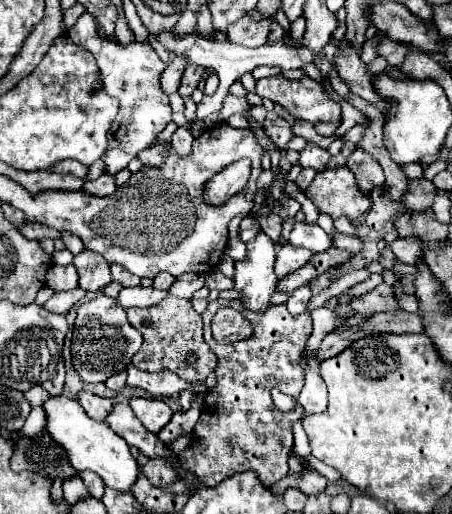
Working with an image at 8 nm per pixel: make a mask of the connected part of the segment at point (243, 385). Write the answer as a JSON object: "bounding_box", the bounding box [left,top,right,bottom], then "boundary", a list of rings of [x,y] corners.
{"bounding_box":[178,299,312,487],"boundary":[[[224,299],[212,301],[202,313],[204,341],[218,357],[218,383],[206,393],[206,407],[194,427],[192,445],[188,451],[180,453],[178,459],[208,487],[216,487],[220,481],[242,471],[254,471],[260,483],[268,487],[288,475],[292,425],[302,417],[300,405],[288,413],[278,411],[272,403],[270,391],[276,387],[292,397],[298,397],[302,391],[304,371],[298,361],[312,333],[312,319],[308,313],[292,317],[286,305],[272,305],[268,313],[248,313],[238,307],[238,311],[252,323],[252,335],[238,343],[222,345],[214,341],[210,331],[210,321],[220,307],[226,307]]]}

